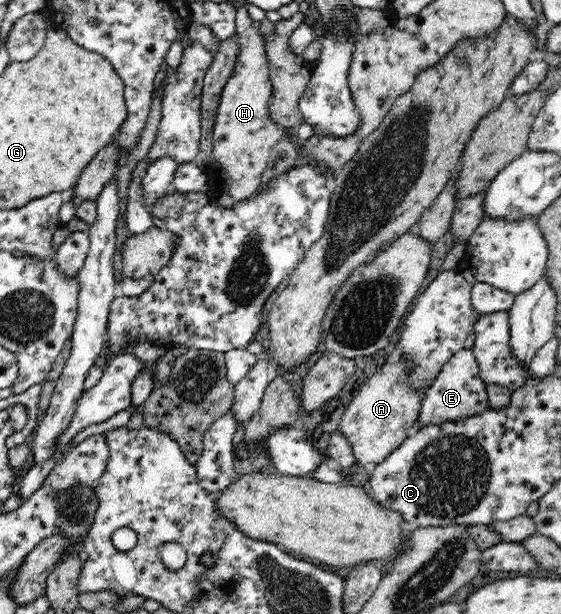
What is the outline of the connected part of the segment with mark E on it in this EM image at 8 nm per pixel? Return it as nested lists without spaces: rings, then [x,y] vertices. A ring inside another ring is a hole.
[[[472,349],[459,350],[442,366],[442,370],[438,373],[433,385],[425,392],[420,405],[420,415],[416,424],[411,427],[411,435],[425,426],[439,425],[446,421],[456,421],[473,415],[480,415],[491,408],[488,404],[488,394],[486,387],[484,387],[484,381],[480,376],[480,367]]]

